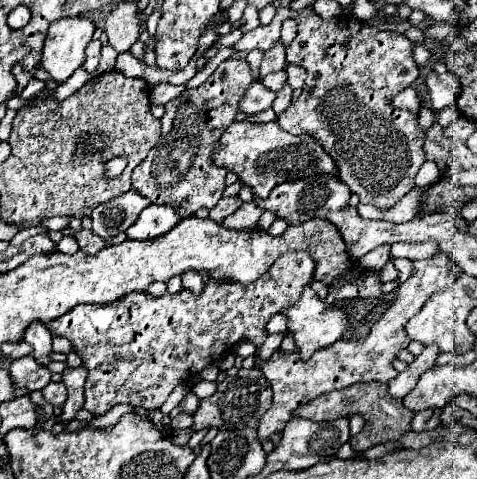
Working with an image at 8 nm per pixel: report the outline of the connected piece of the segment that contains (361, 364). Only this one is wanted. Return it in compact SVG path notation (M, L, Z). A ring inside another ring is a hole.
M442 251L432 259L414 261L416 273L412 275L412 279L408 279L406 283L400 285L394 303L386 309L382 319L378 323L374 323L374 327L370 329L370 333L362 341L338 340L332 347L316 351L308 361L302 361L296 351L288 353L288 355L282 355L280 351L276 351L272 355L272 359L266 363L260 363L260 359L256 359L256 367L262 367L266 379L272 385L272 391L274 391L272 407L260 419L258 439L264 441L264 439L270 439L272 433L282 431L284 425L288 423L288 419L292 417L294 409L302 403L316 399L318 395L324 395L324 393L334 391L334 389L344 389L344 387L358 383L358 381L388 383L390 379L394 379L398 375L398 371L392 367L392 361L394 361L396 353L400 349L408 347L408 343L410 343L410 337L406 337L404 325L406 325L406 321L410 321L418 313L422 303L436 289L442 287L440 275L450 271L450 263L452 263L450 257Z

